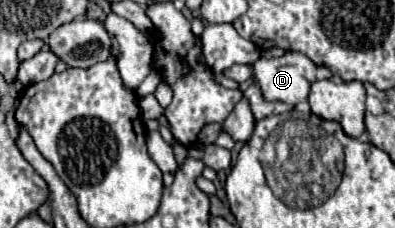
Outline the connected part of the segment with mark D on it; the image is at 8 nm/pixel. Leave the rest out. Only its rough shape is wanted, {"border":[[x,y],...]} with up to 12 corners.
{"border":[[303,53],[253,63],[267,101],[297,105],[315,81]]}

